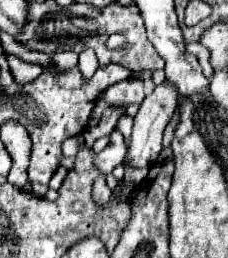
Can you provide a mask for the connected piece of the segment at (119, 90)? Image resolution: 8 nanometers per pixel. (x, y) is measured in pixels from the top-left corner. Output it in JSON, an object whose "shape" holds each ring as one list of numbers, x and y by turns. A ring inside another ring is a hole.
{"shape":[[130,77,130,79,124,79,120,83,114,83,98,99,96,109,90,113,88,127,94,127,98,123,98,119,102,117,102,113,106,111,108,105,116,105,116,107,132,105,132,103,140,103,142,99,144,99,144,81,142,79]]}

